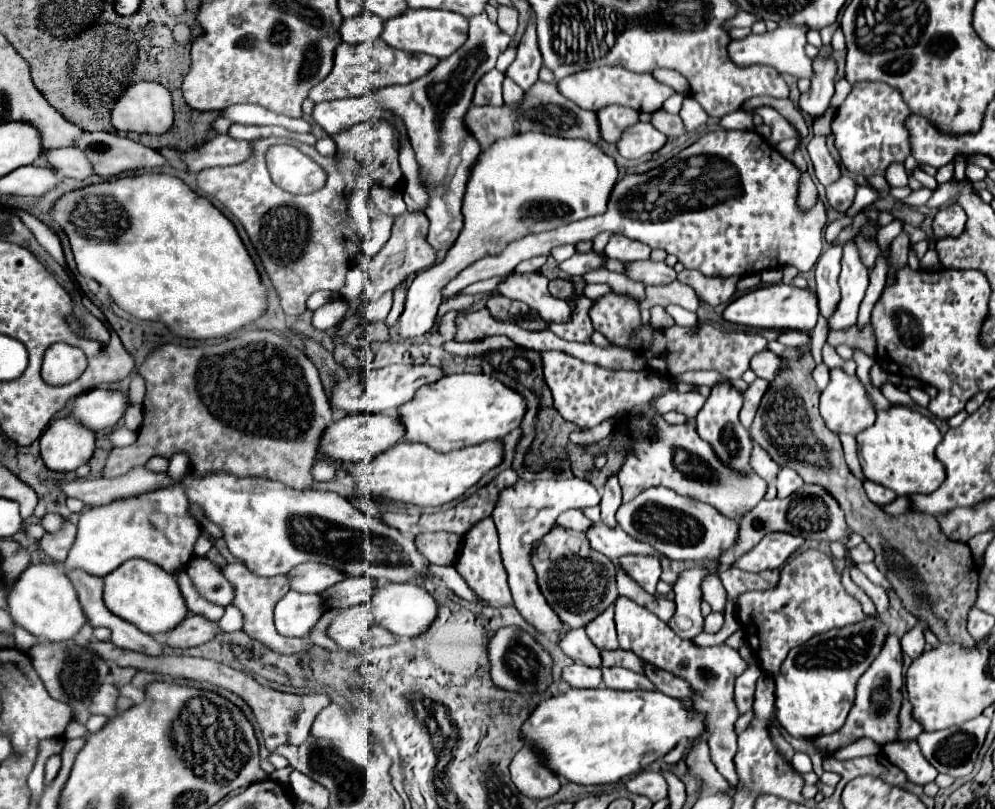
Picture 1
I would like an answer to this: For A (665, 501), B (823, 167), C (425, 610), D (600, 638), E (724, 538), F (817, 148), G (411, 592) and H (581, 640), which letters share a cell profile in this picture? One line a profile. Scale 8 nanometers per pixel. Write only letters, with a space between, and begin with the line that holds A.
A E
B F
C G
D
H

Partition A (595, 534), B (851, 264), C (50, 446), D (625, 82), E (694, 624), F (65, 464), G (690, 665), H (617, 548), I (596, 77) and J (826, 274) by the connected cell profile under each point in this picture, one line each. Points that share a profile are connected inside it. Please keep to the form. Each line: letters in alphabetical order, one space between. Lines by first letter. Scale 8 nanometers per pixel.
A H
B
C F
D I
E
G
J

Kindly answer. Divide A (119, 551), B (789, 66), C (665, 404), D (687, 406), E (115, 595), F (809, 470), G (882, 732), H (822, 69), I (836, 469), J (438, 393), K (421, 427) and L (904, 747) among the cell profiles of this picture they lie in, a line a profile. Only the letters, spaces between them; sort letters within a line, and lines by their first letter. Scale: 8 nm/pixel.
A
B
C D
E
F I
G
H
J K
L

